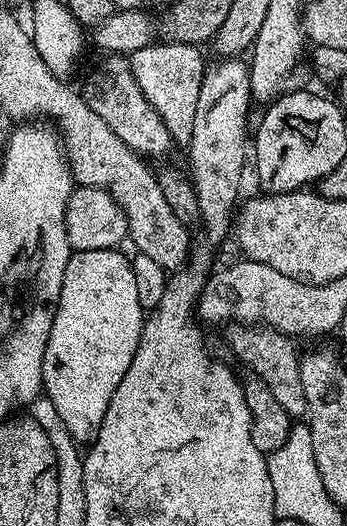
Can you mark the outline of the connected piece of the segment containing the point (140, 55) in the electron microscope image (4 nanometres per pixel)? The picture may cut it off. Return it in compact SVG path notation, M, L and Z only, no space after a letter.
M156 40L150 46L137 48L129 56L131 71L149 104L161 116L176 147L185 148L193 140L193 119L197 117L197 96L205 73L204 51L193 44Z

